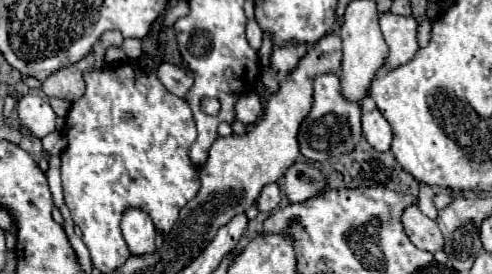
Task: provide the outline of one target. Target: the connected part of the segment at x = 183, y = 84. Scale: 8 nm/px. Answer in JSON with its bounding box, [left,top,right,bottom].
[157,63,193,99]

